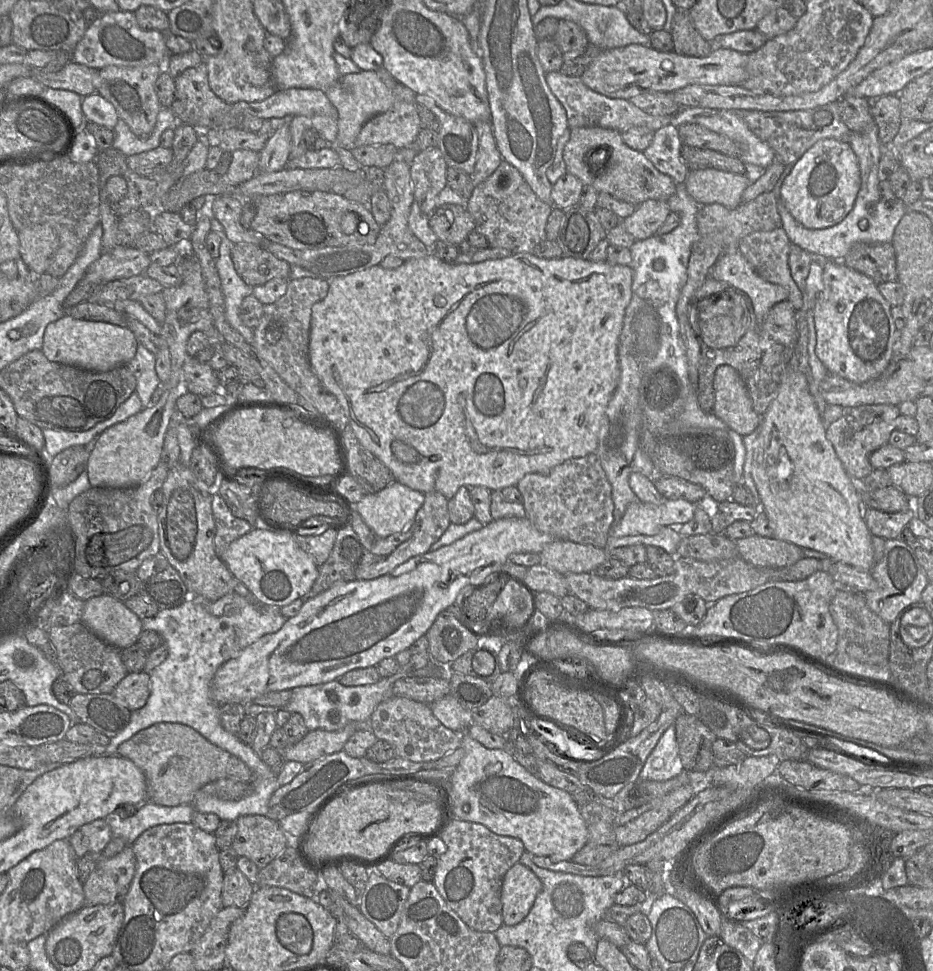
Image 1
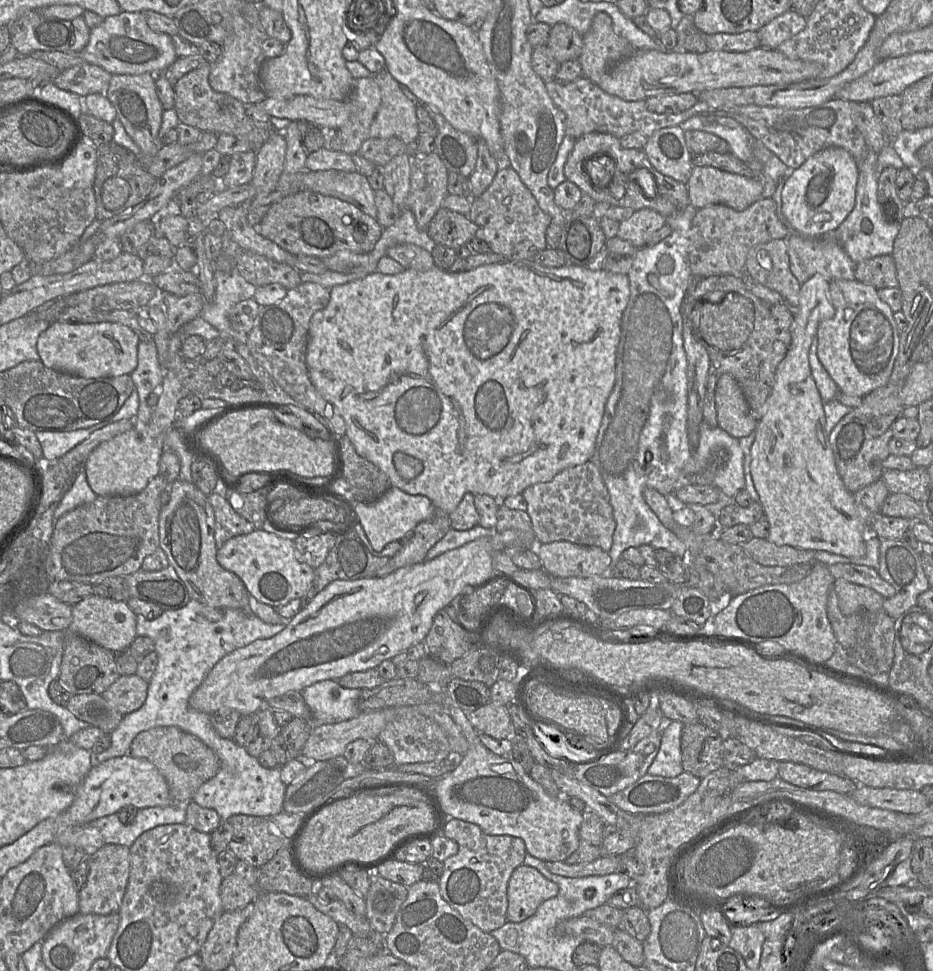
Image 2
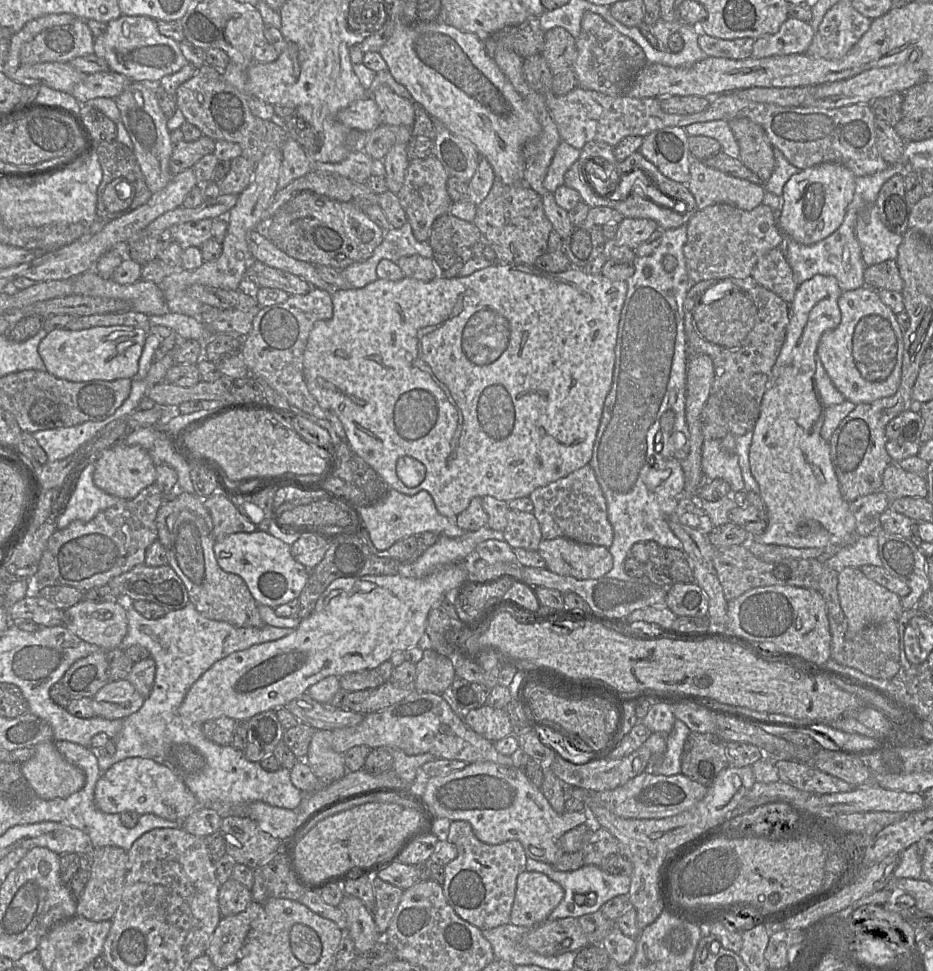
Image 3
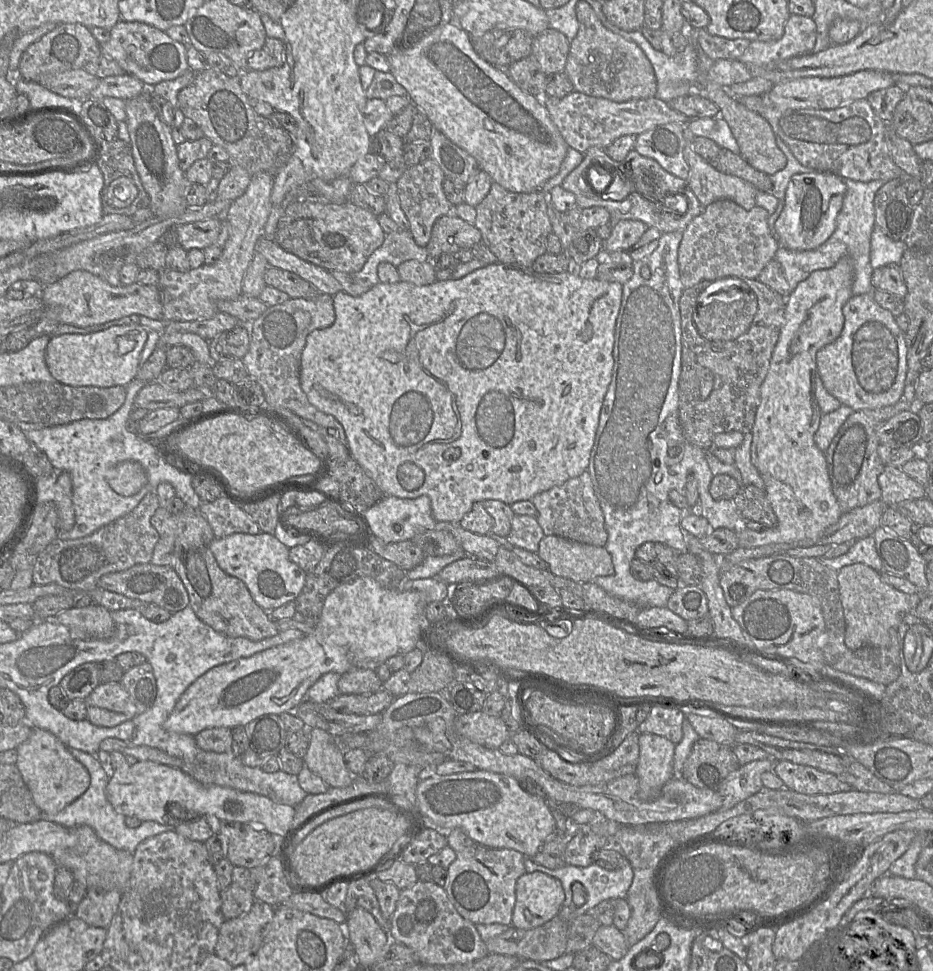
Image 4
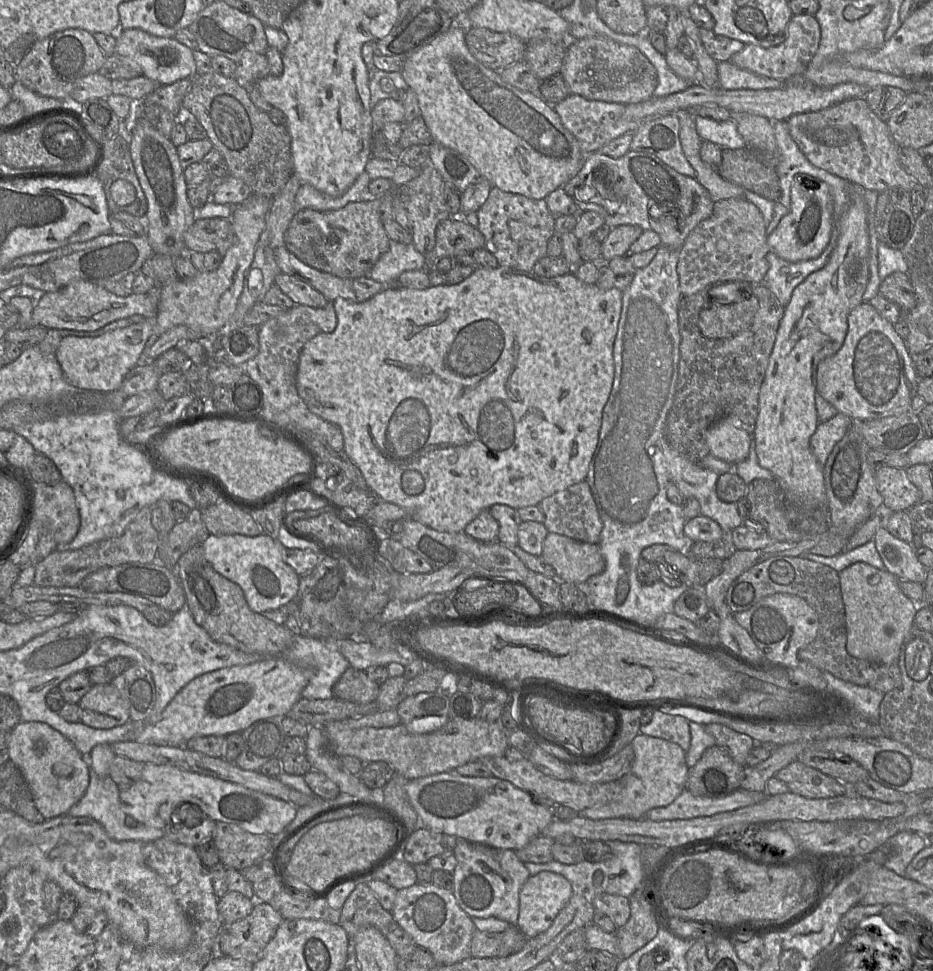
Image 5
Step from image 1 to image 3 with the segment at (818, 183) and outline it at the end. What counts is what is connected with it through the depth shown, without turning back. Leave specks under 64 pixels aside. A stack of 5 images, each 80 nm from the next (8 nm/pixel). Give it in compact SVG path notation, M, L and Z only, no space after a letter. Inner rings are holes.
M823 163L801 170L784 185L782 209L778 227L786 238L803 245L815 244L834 231L843 222L846 209L855 191L854 174L835 163Z

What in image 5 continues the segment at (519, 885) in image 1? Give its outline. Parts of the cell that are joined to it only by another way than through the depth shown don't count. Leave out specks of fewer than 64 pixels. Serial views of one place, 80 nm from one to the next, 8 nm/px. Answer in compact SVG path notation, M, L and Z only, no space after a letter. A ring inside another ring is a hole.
M541 871L530 875L519 892L517 928L527 938L546 931L571 895L570 882L560 874Z

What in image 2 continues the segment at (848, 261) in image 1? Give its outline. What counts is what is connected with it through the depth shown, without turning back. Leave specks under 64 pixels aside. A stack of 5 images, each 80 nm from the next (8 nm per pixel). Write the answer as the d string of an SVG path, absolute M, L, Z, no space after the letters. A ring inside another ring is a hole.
M881 255L855 264L855 279L867 285L881 288L897 288L899 282L892 255Z

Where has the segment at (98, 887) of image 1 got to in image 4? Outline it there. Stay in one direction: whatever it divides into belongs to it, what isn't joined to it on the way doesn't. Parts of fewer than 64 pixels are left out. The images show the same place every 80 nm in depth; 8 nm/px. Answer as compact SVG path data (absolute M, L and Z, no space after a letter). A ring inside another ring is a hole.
M88 890L74 915L89 926L108 929L118 909L121 891Z

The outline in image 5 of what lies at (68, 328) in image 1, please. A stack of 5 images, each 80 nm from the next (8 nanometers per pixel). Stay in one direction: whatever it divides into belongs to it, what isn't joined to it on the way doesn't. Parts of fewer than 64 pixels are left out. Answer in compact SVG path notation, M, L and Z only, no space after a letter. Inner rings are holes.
M155 319L115 329L98 337L66 336L58 345L55 357L66 379L74 386L111 392L118 390L126 375L142 360L146 342L155 333Z

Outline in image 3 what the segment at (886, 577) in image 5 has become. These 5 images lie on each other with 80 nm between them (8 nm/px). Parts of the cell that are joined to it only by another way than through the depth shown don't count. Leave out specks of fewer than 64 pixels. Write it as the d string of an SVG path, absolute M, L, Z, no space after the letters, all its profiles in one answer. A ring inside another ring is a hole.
M845 567L838 572L837 592L841 609L848 621L846 639L854 638L860 631L870 625L897 621L904 611L901 597L887 590L875 581L867 578L859 568Z

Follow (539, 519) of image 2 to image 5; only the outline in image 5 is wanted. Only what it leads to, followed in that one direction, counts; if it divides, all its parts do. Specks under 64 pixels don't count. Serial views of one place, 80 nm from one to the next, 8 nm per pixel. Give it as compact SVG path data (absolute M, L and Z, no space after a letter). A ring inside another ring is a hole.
M586 480L544 498L537 506L545 515L543 524L548 532L564 535L586 543L599 543L603 523Z

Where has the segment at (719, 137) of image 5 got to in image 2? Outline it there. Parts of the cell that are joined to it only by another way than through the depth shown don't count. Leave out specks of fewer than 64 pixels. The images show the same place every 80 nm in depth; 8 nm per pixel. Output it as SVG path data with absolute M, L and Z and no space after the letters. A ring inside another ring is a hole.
M713 114L697 115L679 125L684 132L699 130L712 133L727 142L730 152L744 163L752 158L764 164L772 152L736 120Z

